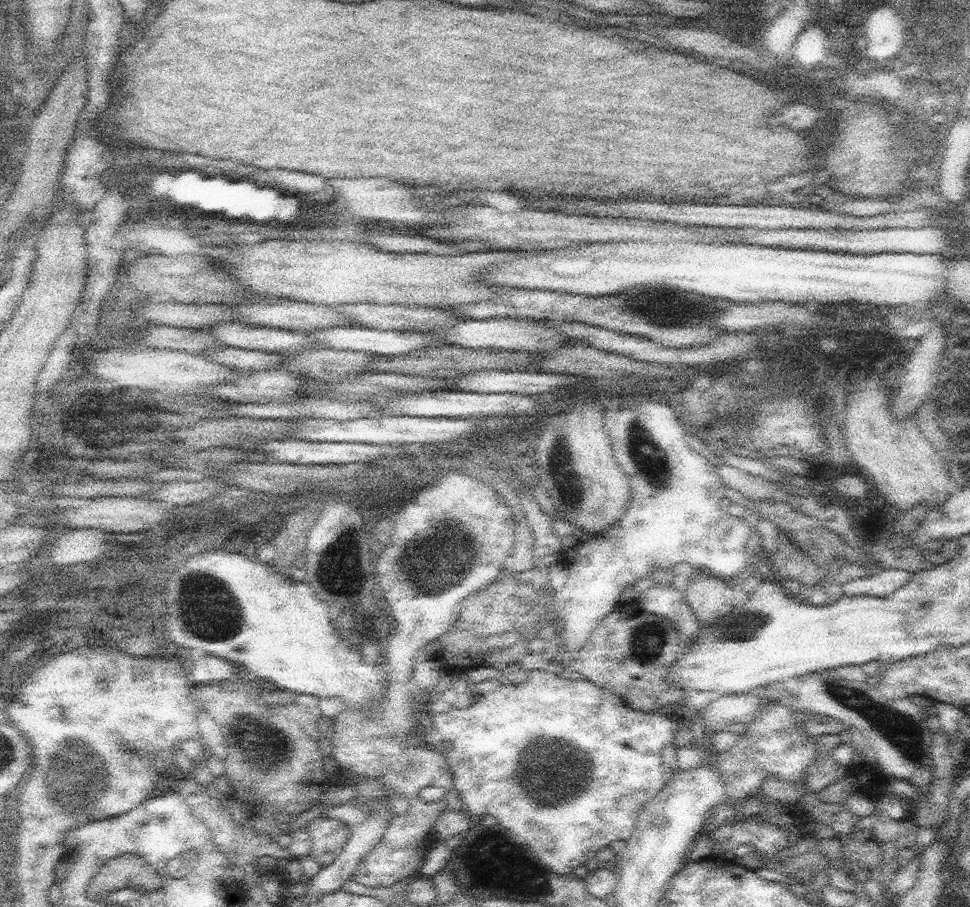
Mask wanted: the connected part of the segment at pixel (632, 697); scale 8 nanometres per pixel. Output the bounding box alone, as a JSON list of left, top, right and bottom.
[567,602,681,712]

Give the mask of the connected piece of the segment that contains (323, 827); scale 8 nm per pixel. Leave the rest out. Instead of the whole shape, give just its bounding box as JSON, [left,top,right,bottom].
[309,818,351,868]

